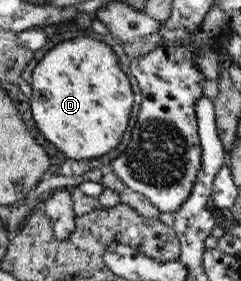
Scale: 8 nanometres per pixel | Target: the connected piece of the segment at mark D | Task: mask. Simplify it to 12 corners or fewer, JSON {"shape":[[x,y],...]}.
{"shape":[[108,44],[32,72],[37,128],[66,158],[115,150],[133,91]]}

